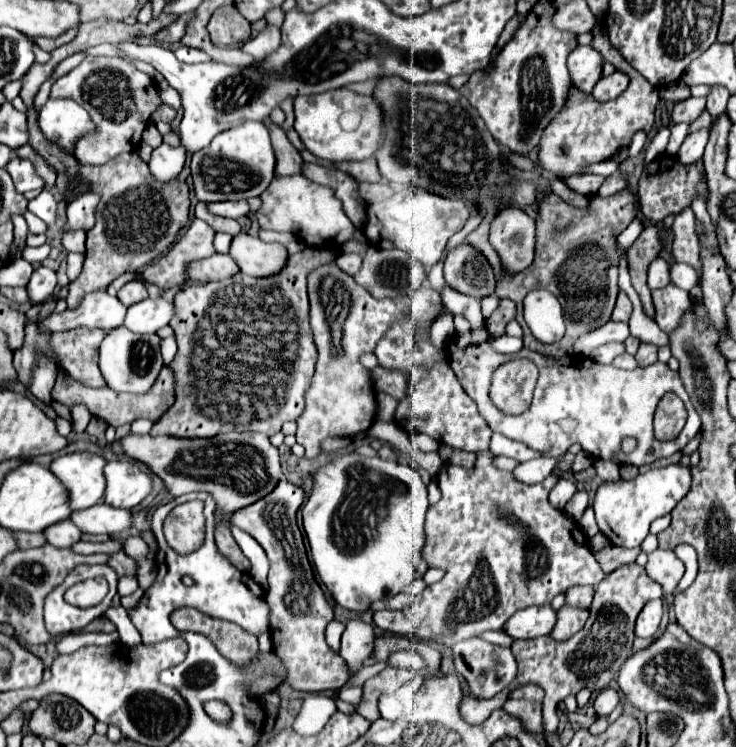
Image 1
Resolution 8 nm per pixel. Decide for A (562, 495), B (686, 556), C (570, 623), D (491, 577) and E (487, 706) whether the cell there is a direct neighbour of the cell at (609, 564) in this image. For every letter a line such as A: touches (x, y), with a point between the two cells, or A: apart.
A: apart
B: apart
C: apart
D: touches (599, 564)
E: touches (620, 566)

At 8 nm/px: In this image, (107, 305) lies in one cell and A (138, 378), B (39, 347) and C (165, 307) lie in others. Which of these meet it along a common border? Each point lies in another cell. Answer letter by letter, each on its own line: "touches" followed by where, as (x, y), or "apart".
A: touches (115, 328)
B: touches (71, 329)
C: touches (124, 315)

